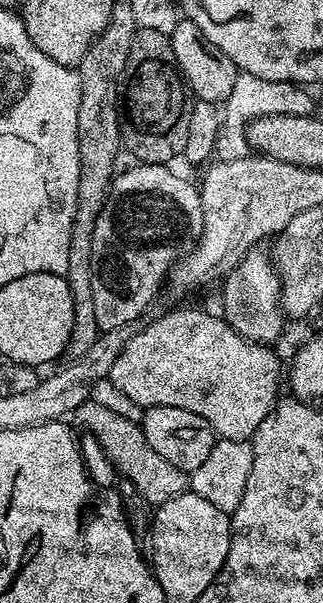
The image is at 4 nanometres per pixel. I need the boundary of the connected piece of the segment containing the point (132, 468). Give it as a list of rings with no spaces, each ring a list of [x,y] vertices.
[[[90,400],[75,410],[73,422],[76,427],[79,425],[81,429],[91,433],[92,440],[103,449],[104,456],[115,465],[116,475],[129,480],[129,484],[133,484],[133,488],[137,488],[137,492],[141,492],[141,496],[148,506],[157,508],[161,504],[173,500],[173,496],[182,494],[188,489],[188,471],[173,468],[173,464],[169,464],[169,460],[163,459],[151,447],[149,440],[145,440],[145,432],[140,423],[125,420],[125,416]]]

